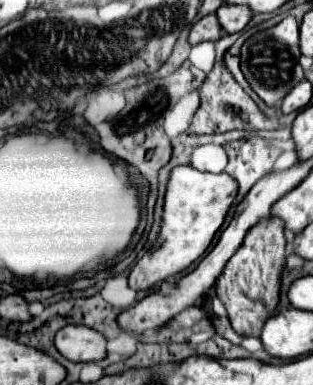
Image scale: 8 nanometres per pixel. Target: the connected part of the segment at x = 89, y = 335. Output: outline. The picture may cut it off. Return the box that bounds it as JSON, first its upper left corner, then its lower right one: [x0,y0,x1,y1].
[55,325,107,363]

